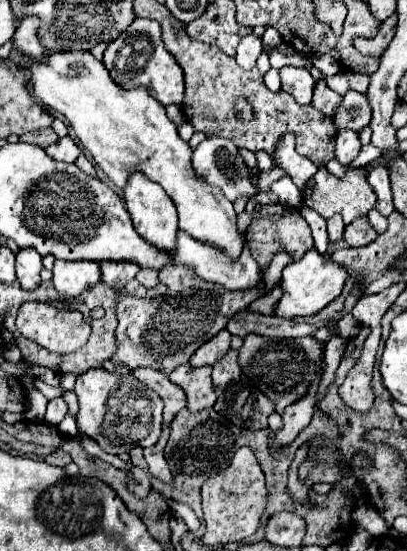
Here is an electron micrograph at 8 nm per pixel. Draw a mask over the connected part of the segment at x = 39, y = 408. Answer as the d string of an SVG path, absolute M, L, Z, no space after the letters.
M33 390L27 394L27 408L25 408L25 418L31 422L43 422L45 420L45 408L47 408L47 398Z

